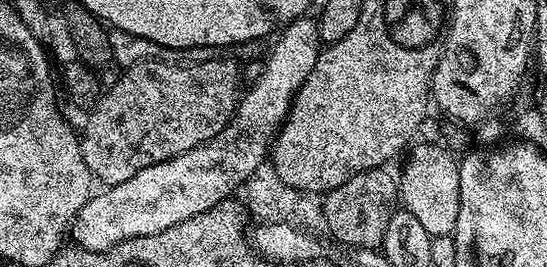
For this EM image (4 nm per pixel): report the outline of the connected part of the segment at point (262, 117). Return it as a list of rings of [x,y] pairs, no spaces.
[[[301,16],[283,27],[262,74],[245,96],[243,93],[226,128],[194,149],[140,169],[129,180],[95,193],[72,219],[71,241],[73,238],[79,249],[106,251],[114,244],[165,231],[200,215],[227,201],[235,189],[241,189],[250,174],[265,163],[273,138],[287,119],[298,88],[317,63],[322,49],[317,26],[313,17]]]

